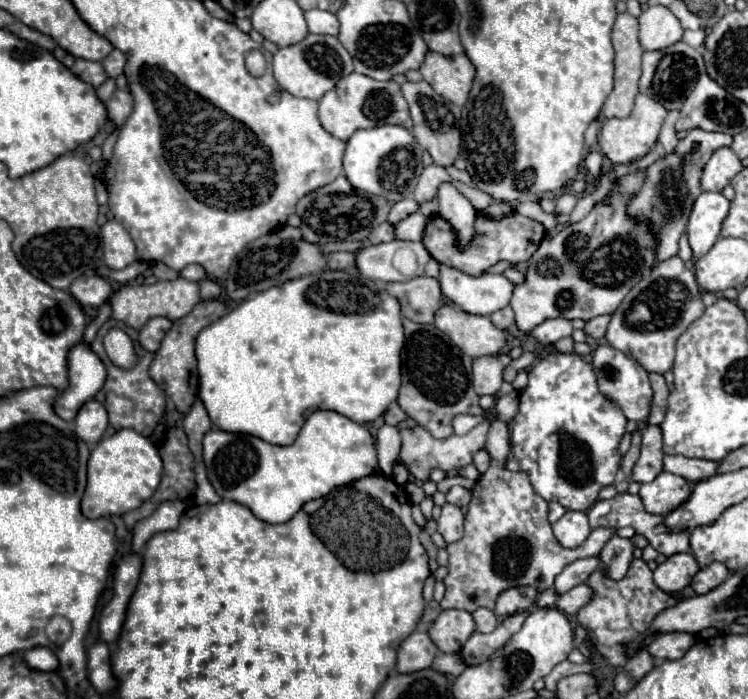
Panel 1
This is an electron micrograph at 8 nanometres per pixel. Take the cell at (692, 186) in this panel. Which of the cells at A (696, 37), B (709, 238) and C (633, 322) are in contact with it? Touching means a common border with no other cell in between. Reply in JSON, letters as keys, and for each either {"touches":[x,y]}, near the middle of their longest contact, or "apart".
{"A":"apart","B":{"touches":[692,210]},"C":{"touches":[665,259]}}

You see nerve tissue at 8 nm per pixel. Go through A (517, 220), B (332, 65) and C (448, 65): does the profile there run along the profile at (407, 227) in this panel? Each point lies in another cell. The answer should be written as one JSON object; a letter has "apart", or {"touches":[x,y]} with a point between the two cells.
{"A":{"touches":[424,229]},"B":"apart","C":"apart"}

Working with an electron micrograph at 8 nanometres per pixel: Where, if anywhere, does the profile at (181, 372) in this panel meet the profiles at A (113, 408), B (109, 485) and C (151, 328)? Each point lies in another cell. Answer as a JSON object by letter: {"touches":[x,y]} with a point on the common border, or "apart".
{"A":{"touches":[154,380]},"B":"apart","C":{"touches":[164,336]}}

